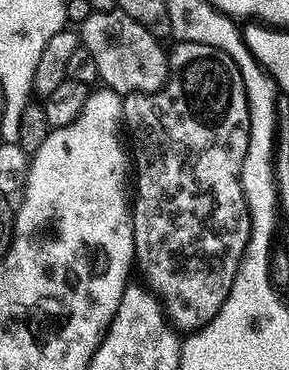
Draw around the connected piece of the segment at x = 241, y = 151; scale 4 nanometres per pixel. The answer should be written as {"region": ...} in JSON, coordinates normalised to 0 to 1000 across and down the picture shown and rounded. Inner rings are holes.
{"region":[[[633,108],[626,114],[606,116],[585,132],[581,159],[588,165],[588,208],[574,216],[574,230],[561,235],[547,249],[443,249],[426,257],[422,265],[422,319],[433,343],[443,349],[443,378],[457,392],[457,443],[471,457],[471,516],[457,530],[457,581],[464,589],[464,695],[471,700],[471,724],[478,719],[481,730],[491,732],[488,754],[502,759],[522,789],[547,803],[561,816],[564,835],[574,849],[578,865],[602,878],[606,889],[619,900],[654,903],[661,897],[685,895],[723,870],[734,859],[747,859],[747,849],[761,838],[761,827],[775,827],[775,805],[789,805],[789,784],[803,784],[803,762],[817,751],[817,730],[830,719],[837,705],[837,689],[844,676],[858,665],[865,651],[865,570],[851,554],[851,538],[844,535],[844,514],[837,511],[837,495],[830,492],[830,459],[844,449],[844,416],[858,416],[858,362],[865,359],[865,311],[858,308],[858,265],[851,262],[851,246],[844,243],[844,222],[830,211],[830,189],[817,178],[817,168],[803,168],[803,157],[789,157],[789,146],[775,146],[754,130],[737,130],[734,124],[706,124],[692,114],[651,114]]]}

